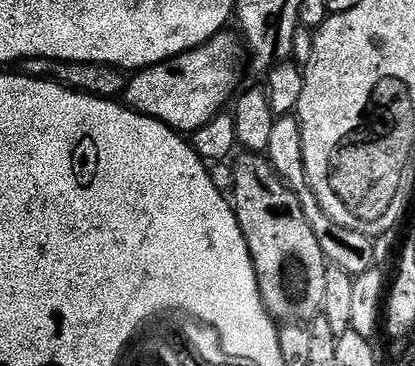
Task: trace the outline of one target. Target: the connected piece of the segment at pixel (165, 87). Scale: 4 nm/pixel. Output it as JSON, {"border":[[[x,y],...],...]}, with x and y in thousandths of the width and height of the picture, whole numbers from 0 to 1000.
{"border":[[[533,85],[453,142],[427,148],[386,175],[333,189],[296,246],[294,270],[304,292],[345,317],[366,317],[434,366],[465,366],[508,336],[545,298],[537,292],[547,281],[559,281],[569,260],[566,238],[576,230],[576,183],[590,175],[578,101],[559,87]]]}

